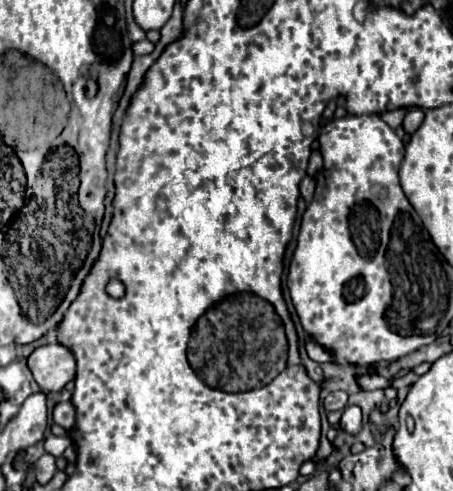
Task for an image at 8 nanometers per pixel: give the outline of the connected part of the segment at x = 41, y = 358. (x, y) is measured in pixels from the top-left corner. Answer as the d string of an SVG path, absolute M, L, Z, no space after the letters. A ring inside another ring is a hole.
M61 344L39 346L27 358L27 366L35 382L49 392L61 392L63 386L75 376L73 354Z

